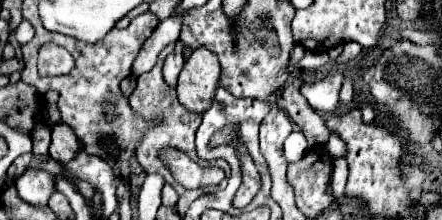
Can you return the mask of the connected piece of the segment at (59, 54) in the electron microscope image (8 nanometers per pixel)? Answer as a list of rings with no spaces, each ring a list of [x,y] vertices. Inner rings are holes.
[[[43,46],[39,50],[39,76],[57,76],[67,74],[73,68],[73,56],[59,46]]]

